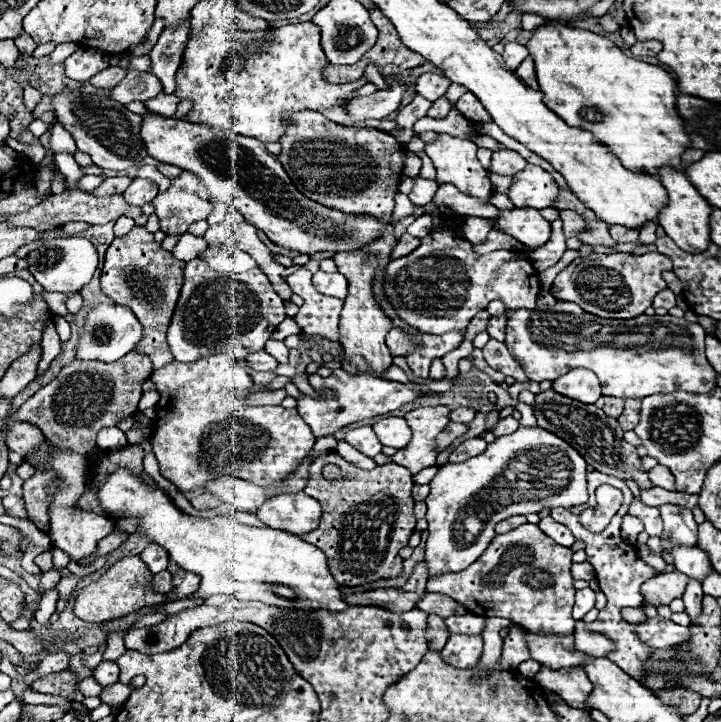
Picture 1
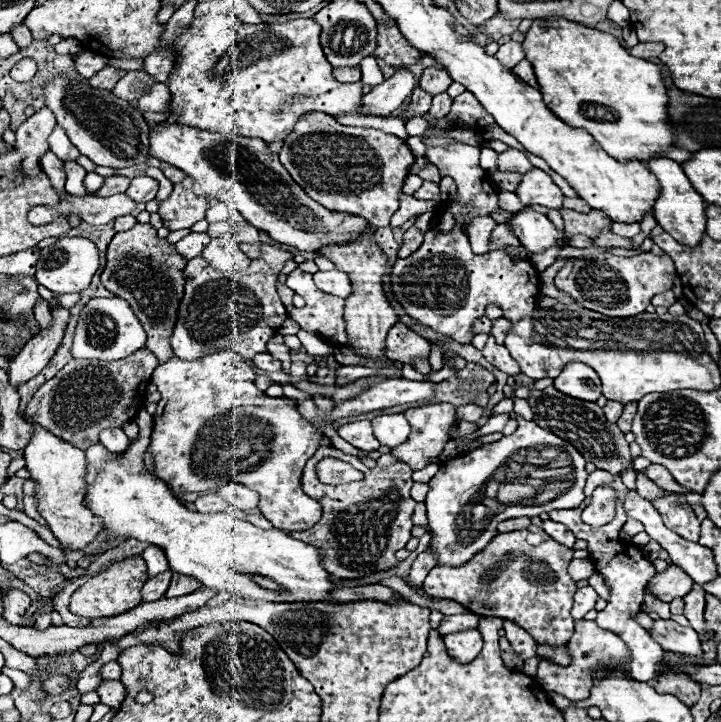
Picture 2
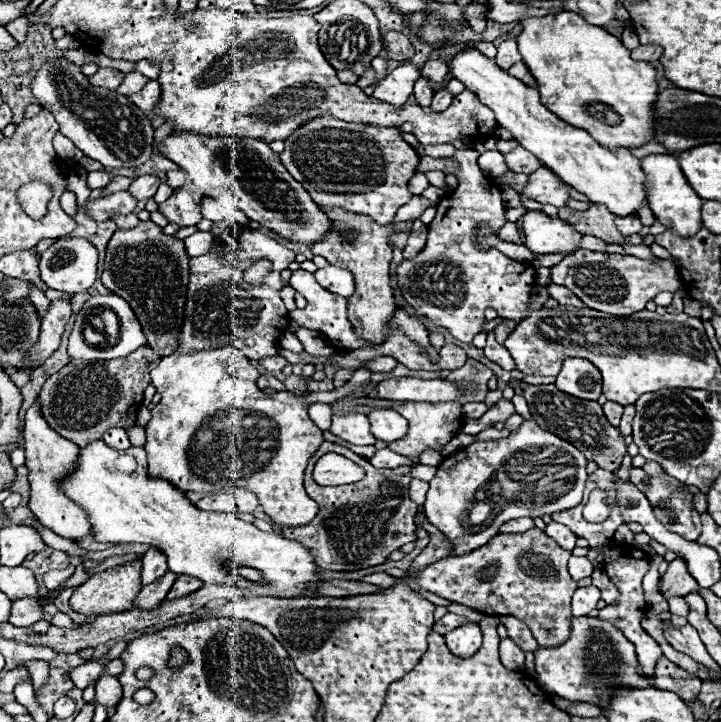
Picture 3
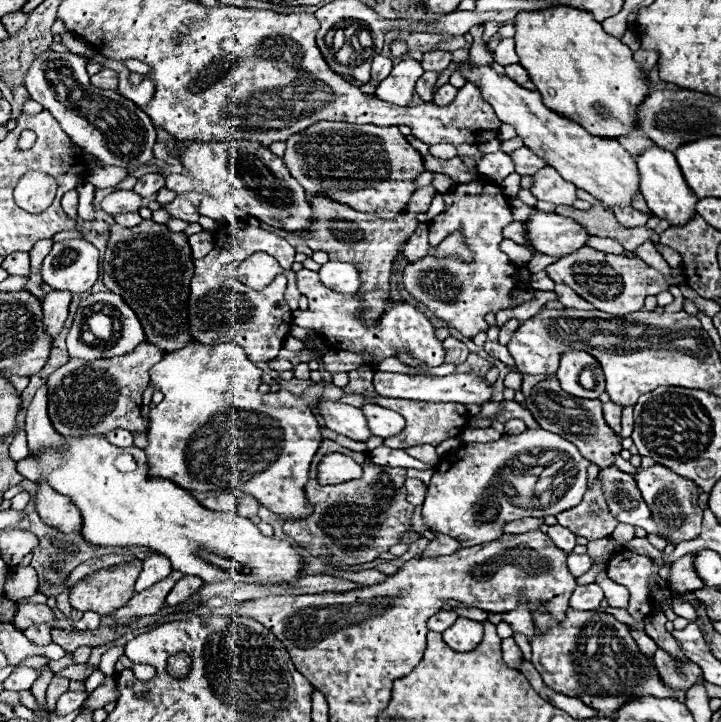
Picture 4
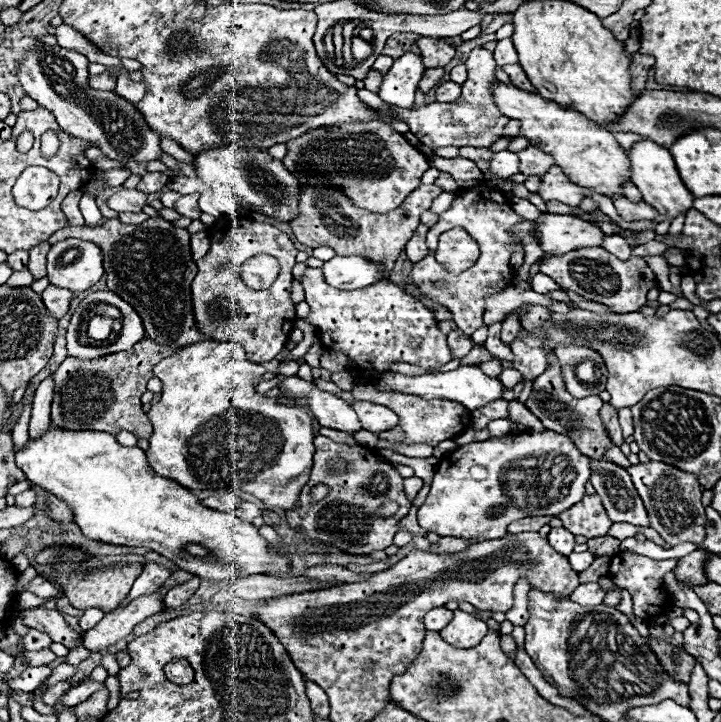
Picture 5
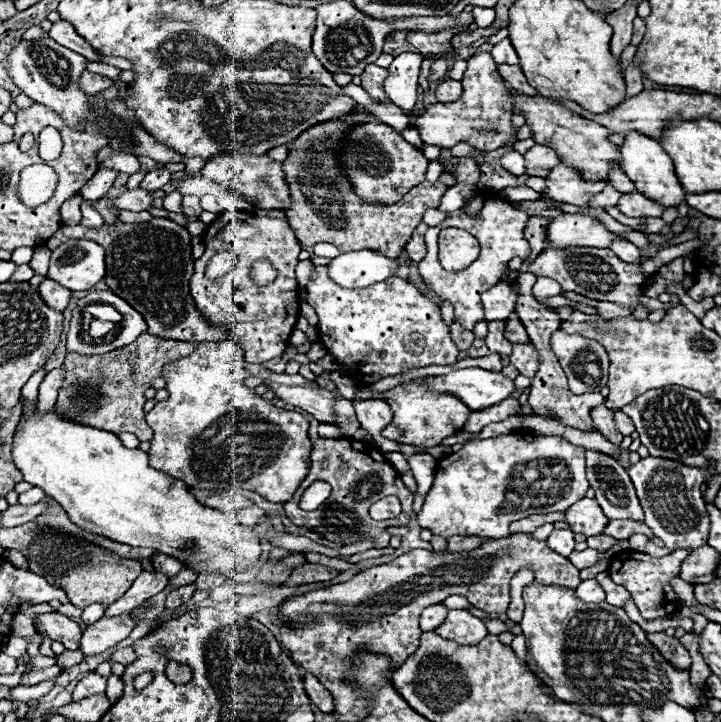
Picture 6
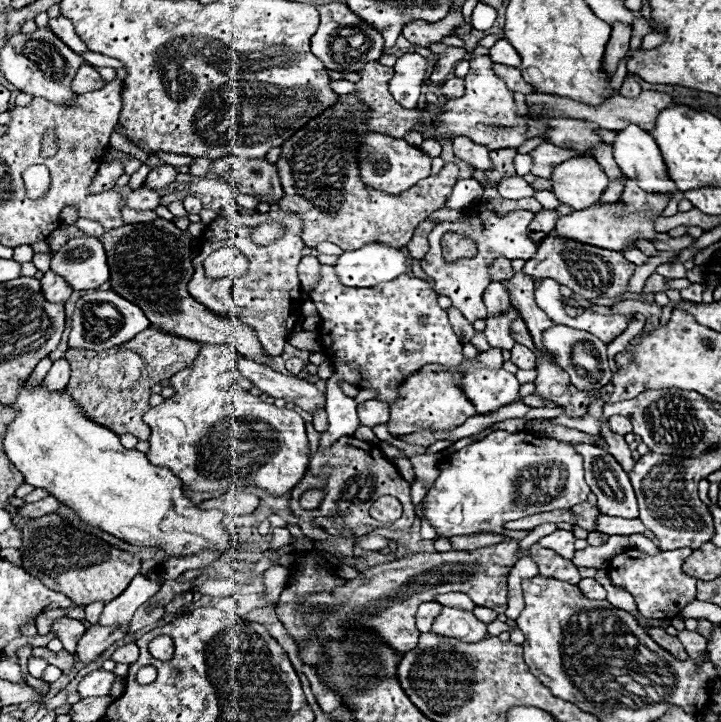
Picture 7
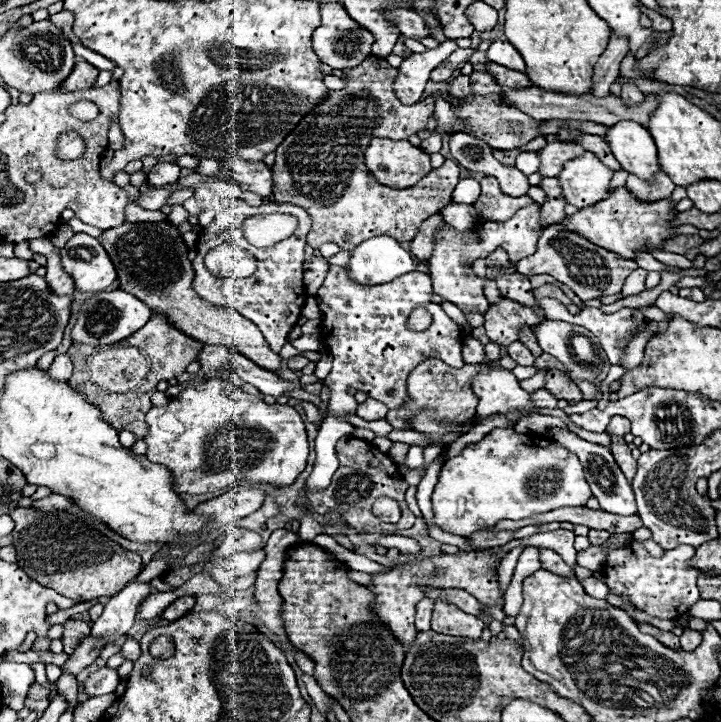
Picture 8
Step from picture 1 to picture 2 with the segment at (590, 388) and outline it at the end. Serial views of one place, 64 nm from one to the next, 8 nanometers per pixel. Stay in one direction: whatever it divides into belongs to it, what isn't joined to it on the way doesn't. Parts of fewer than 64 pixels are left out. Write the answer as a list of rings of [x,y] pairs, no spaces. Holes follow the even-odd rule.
[[[582,362],[568,364],[564,372],[554,378],[554,388],[566,392],[566,396],[574,396],[586,402],[596,402],[600,398],[598,374]]]

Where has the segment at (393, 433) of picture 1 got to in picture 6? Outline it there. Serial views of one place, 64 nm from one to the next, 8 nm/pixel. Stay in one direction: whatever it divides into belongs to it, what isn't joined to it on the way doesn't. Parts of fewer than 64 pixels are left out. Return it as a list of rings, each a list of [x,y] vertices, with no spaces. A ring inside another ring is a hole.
[[[354,400],[358,422],[372,436],[380,434],[392,420],[392,410],[382,400]]]

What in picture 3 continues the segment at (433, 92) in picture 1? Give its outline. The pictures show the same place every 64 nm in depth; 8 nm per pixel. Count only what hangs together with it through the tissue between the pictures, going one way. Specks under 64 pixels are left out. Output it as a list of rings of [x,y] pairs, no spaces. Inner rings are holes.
[[[428,60],[422,68],[422,76],[426,76],[430,80],[430,86],[434,92],[444,88],[446,74],[448,74],[448,66],[444,60]]]

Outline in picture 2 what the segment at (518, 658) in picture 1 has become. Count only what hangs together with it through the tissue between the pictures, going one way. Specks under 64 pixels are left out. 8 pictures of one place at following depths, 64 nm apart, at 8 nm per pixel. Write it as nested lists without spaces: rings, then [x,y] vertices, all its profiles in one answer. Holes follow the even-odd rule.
[[[504,620],[504,630],[506,630],[506,638],[518,658],[526,660],[526,658],[536,656],[536,650],[534,650],[536,642],[524,628],[520,628],[518,624],[514,624],[510,620]]]

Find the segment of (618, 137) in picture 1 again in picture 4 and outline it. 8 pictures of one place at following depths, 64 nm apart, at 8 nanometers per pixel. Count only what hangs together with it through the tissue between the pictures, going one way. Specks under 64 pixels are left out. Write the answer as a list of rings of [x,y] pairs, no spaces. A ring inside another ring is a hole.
[[[568,6],[548,8],[544,12],[520,12],[516,16],[514,40],[516,40],[516,52],[520,56],[520,64],[528,70],[530,80],[536,84],[538,92],[542,94],[542,102],[550,110],[570,120],[576,120],[590,134],[596,136],[618,140],[622,136],[634,134],[638,104],[642,104],[642,100],[646,100],[646,96],[650,94],[648,90],[650,78],[648,74],[644,74],[642,64],[632,60],[632,50],[626,44],[622,44],[618,38],[606,34],[602,30],[602,24],[592,20],[590,14]]]

